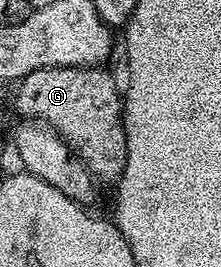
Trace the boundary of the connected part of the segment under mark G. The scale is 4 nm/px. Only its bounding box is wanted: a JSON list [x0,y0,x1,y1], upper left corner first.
[16,66,126,180]

